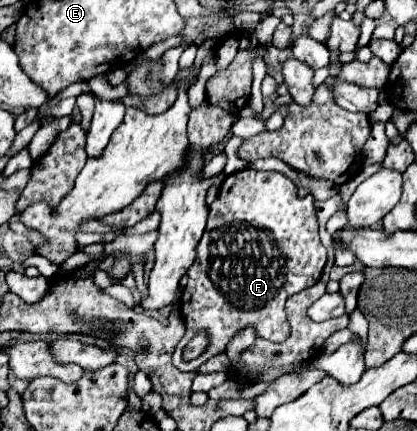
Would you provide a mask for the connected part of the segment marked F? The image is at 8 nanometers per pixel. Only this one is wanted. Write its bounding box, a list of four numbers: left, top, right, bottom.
[174,167,326,371]

